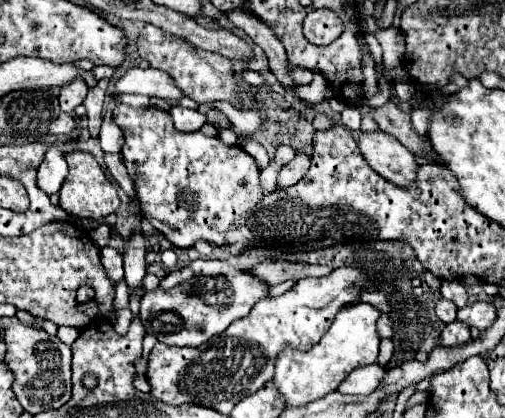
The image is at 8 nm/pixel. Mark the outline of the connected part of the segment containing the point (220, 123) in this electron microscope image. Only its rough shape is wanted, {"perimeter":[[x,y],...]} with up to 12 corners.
{"perimeter":[[207,111],[207,123],[217,131],[231,127],[221,111]]}

